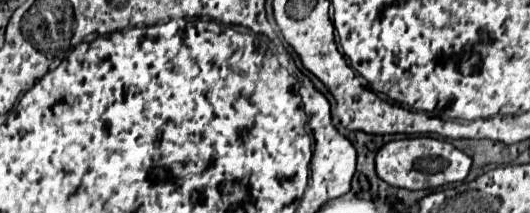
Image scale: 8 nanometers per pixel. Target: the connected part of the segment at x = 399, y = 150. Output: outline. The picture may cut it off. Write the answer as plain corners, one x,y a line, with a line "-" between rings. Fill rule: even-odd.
414,137
386,143
376,155
376,171
382,181
404,189
436,189
448,183
462,183
472,167
472,159
446,139

